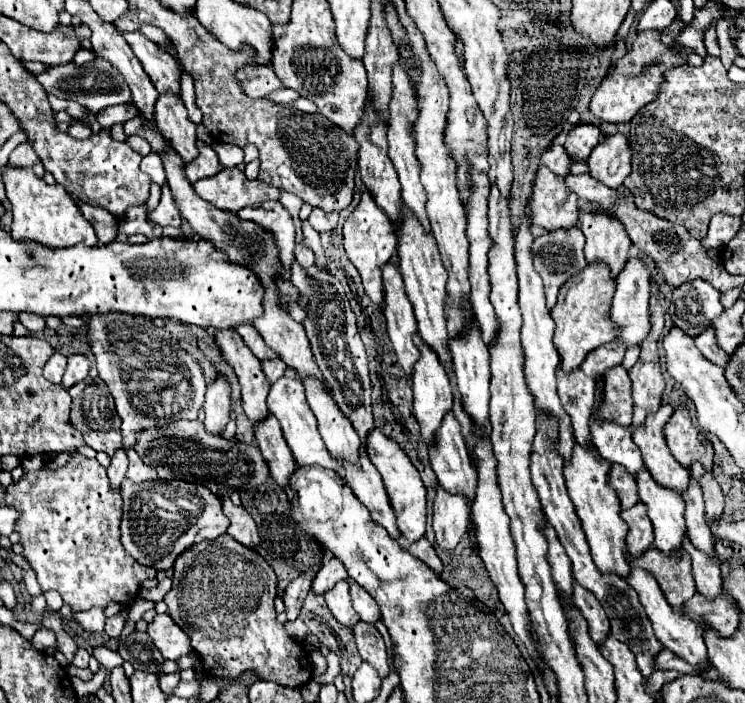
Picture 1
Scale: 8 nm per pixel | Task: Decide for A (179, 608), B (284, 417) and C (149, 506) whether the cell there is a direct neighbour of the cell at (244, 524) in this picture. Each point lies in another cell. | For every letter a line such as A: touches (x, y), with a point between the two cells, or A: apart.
A: touches (239, 542)
B: apart
C: touches (225, 515)

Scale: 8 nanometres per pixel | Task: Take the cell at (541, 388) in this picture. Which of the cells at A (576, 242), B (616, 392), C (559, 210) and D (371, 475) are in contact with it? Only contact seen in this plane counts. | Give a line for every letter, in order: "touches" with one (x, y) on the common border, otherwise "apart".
A: touches (538, 274)
B: apart
C: touches (529, 214)
D: apart

